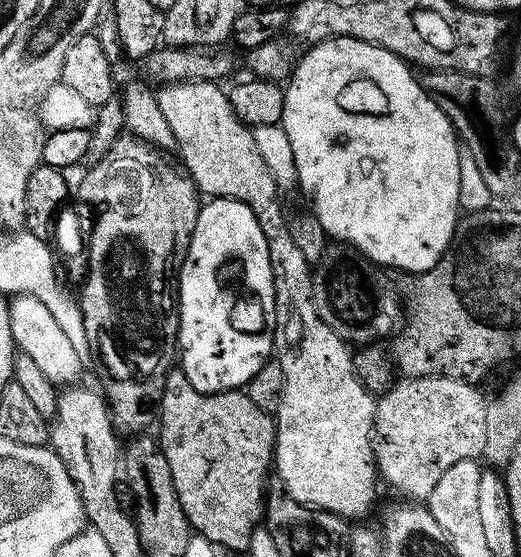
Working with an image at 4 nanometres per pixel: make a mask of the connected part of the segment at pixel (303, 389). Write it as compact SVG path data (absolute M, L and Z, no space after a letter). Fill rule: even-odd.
M177 81L168 83L163 86L161 93L155 94L156 102L160 105L162 115L165 116L168 124L168 132L171 140L176 140L180 144L180 157L186 173L191 177L193 184L201 194L213 197L229 197L235 201L246 203L246 207L250 207L250 211L254 211L254 219L258 219L258 227L262 227L262 235L266 235L266 243L270 247L270 263L274 271L274 295L276 296L276 328L274 330L274 357L279 361L282 367L282 375L286 375L286 387L282 391L282 403L276 408L274 420L276 422L276 451L274 454L275 472L280 472L278 477L279 484L283 485L284 492L291 495L295 501L303 505L311 505L314 509L324 509L328 513L337 513L339 517L345 519L353 519L352 517L364 517L368 513L368 504L376 497L376 481L378 470L374 460L374 418L376 416L377 398L369 392L367 386L360 381L359 375L356 373L353 354L348 351L349 346L344 338L340 337L335 330L319 317L318 311L315 309L315 301L312 298L312 277L313 266L308 263L306 257L302 255L302 251L298 249L294 243L291 234L289 218L284 215L284 205L280 202L281 190L278 188L274 176L271 175L269 167L266 165L262 155L258 153L256 143L254 143L253 130L249 126L244 125L238 119L238 115L234 115L234 107L228 102L227 92L215 81Z

